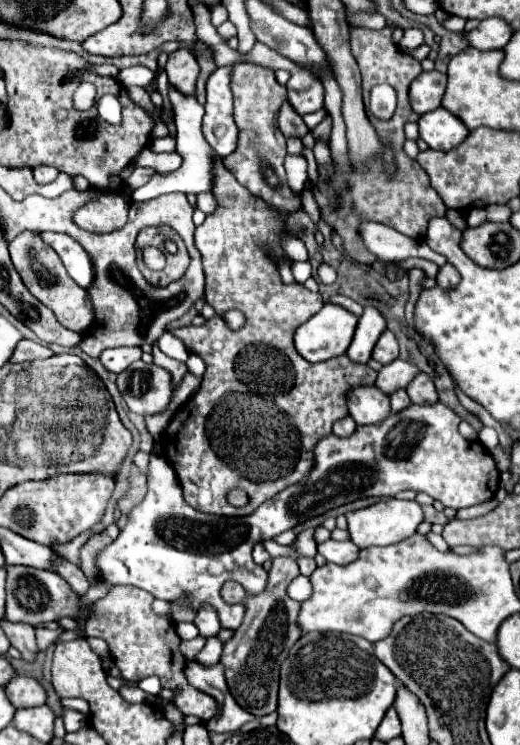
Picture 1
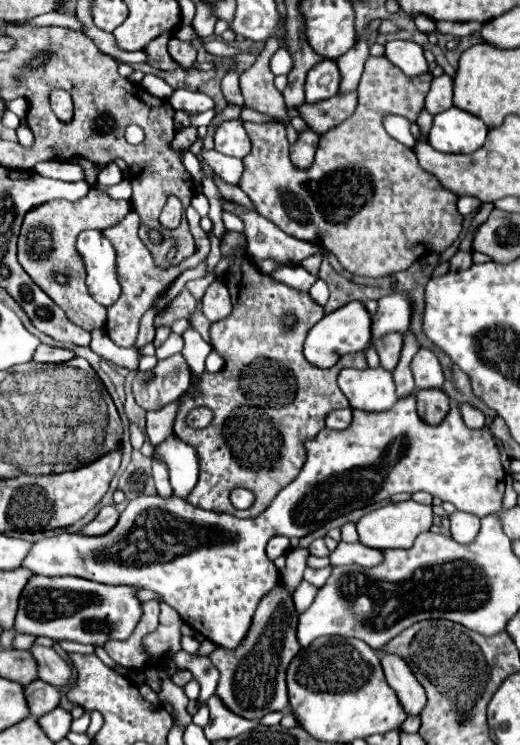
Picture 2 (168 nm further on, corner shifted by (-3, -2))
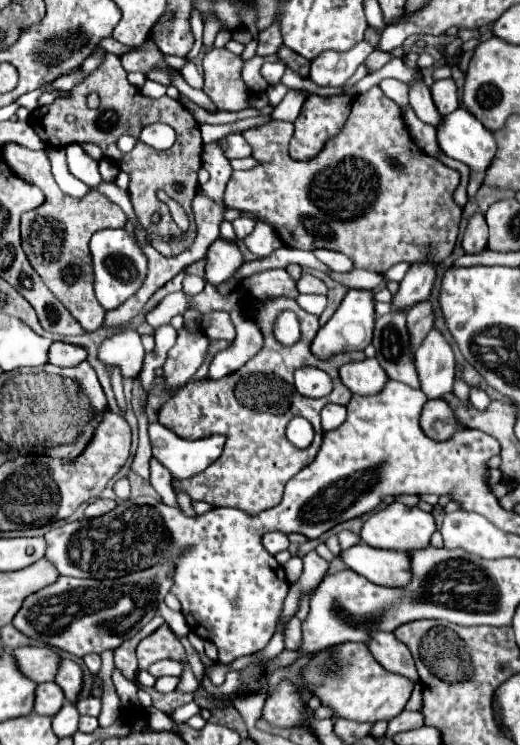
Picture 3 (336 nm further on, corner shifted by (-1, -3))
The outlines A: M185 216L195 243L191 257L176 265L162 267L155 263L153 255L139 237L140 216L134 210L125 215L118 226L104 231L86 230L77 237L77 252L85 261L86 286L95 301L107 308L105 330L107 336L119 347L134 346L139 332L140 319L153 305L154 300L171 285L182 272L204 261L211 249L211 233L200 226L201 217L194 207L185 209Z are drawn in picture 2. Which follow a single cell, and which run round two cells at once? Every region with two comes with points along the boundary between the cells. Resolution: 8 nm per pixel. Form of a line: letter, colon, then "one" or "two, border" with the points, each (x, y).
A: two, border (103, 231), (116, 252), (116, 275), (121, 289), (120, 296), (106, 307)

